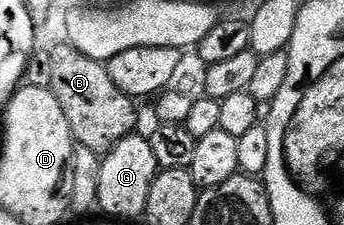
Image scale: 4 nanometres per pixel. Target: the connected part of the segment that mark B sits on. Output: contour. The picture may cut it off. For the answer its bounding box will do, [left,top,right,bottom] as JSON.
[50,42,138,156]

